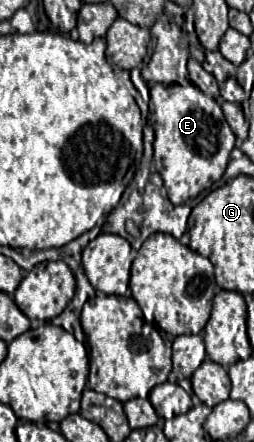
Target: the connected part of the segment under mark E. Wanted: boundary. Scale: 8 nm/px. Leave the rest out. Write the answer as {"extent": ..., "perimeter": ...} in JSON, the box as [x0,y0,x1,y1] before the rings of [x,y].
{"extent":[150,84,236,204],"perimeter":[[[154,84],[150,89],[150,123],[154,129],[153,163],[164,180],[172,204],[184,204],[218,182],[236,144],[222,108],[194,84]]]}

